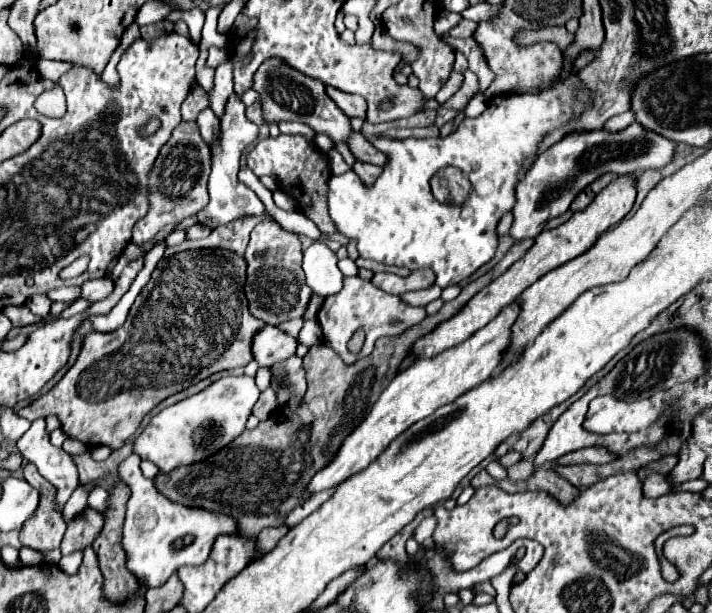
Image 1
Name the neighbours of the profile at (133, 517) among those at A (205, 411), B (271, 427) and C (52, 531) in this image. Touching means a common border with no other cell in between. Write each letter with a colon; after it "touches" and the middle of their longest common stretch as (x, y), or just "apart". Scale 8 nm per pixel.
A: touches (137, 455)
B: touches (196, 506)
C: apart

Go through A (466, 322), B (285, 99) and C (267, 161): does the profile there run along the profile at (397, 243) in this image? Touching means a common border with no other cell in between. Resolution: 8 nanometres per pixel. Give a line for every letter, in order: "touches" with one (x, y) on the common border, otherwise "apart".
A: apart
B: touches (378, 150)
C: touches (327, 205)

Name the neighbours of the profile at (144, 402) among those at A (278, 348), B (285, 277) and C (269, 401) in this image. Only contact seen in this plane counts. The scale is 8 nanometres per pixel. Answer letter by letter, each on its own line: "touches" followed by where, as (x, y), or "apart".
A: touches (252, 341)
B: touches (246, 295)
C: apart

